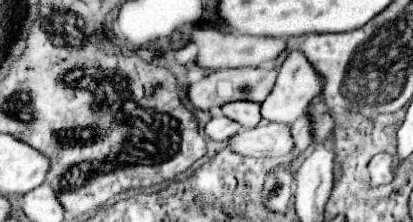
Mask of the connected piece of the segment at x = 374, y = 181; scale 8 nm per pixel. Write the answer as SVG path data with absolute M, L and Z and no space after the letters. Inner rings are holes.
M378 153L370 159L368 163L368 171L370 171L370 185L378 187L382 183L392 181L392 155L388 153Z

